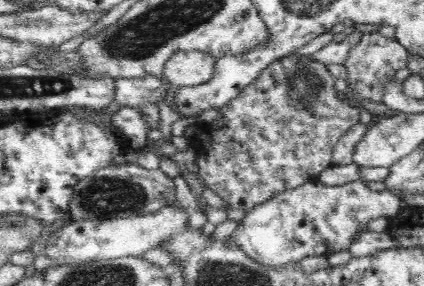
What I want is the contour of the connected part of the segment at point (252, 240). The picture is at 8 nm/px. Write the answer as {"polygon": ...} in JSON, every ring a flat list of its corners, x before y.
{"polygon":[[360,179,344,185,328,186,319,180,304,183,294,189,276,193,272,199,256,205,246,217,240,221,240,227,232,233,230,238,236,240,244,252,254,260,268,266,279,266,291,261,300,261,304,257,328,256,338,251,348,251,352,238,358,233,367,230,368,223,385,217,392,219,407,203,390,189,372,191,365,181]]}

